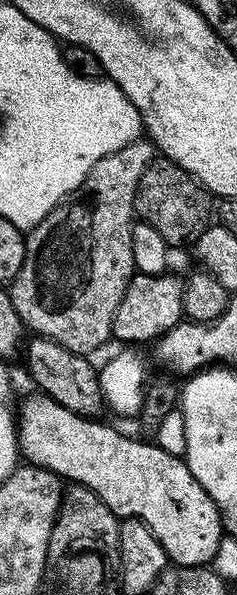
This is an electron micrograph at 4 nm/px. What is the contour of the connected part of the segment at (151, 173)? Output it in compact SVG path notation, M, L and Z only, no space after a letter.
M156 157L141 173L139 194L135 196L134 214L147 223L169 245L194 240L204 227L208 226L207 214L212 214L213 196L195 176L181 165L166 157Z

